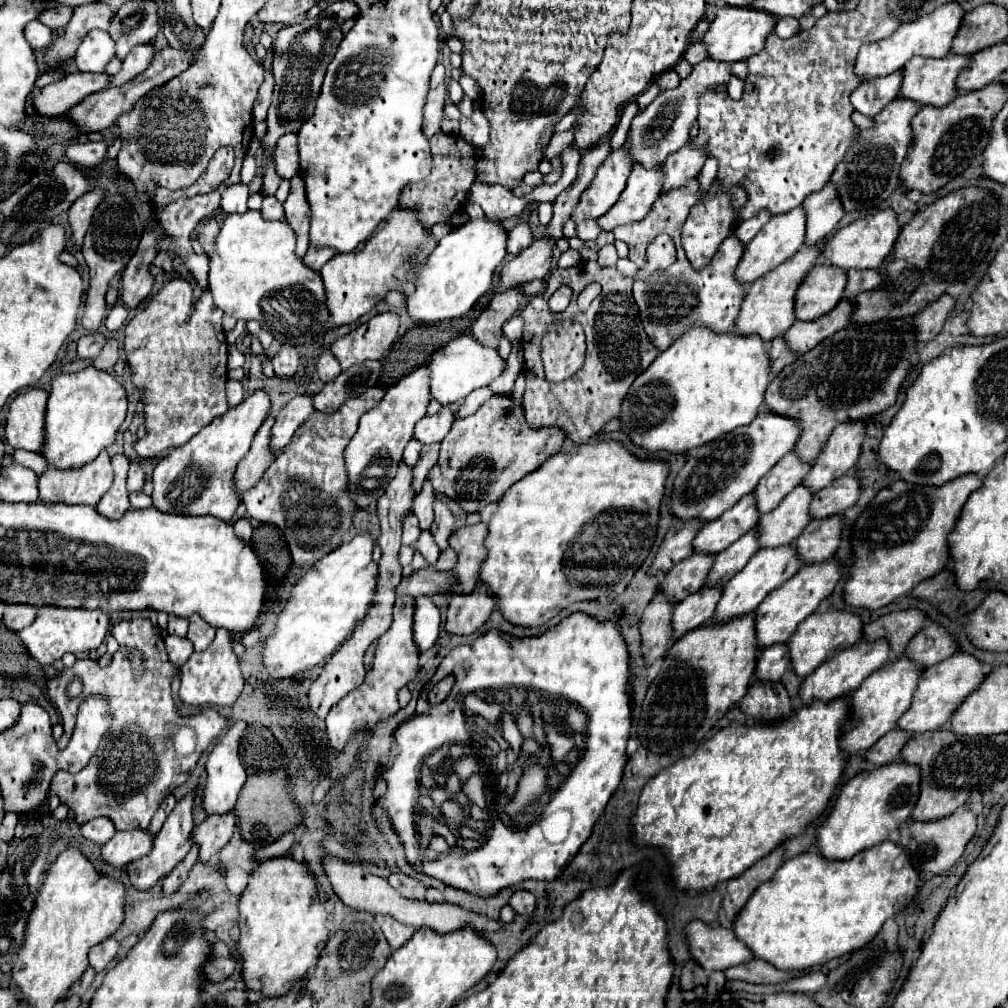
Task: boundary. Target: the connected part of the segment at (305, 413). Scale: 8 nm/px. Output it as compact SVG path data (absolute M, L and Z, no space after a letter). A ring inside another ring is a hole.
M297 395L297 397L293 397L277 413L275 425L271 429L271 441L269 441L269 449L271 449L273 459L277 459L283 453L283 449L291 441L291 437L297 431L297 427L301 425L301 421L305 421L305 417L309 417L311 413L315 413L311 395Z

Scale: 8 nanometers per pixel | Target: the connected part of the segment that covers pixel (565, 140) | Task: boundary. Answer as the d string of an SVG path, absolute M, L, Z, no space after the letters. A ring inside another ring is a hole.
M565 131L565 133L555 133L549 141L549 145L543 149L543 159L551 159L549 153L561 153L567 145L569 145L569 133L573 131Z

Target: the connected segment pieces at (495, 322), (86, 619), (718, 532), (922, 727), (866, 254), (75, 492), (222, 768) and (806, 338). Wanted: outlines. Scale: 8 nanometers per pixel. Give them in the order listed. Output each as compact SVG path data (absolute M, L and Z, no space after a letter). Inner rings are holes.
M519 287L495 295L491 299L489 307L473 323L471 335L481 345L497 349L499 347L499 339L501 339L501 327L503 327L503 323L507 319L511 319L511 315L515 315L515 311L521 307L523 301L525 301L525 297L523 297Z
M39 607L33 625L19 631L19 639L23 641L27 653L39 661L41 665L49 665L55 659L61 659L63 653L83 653L95 651L105 641L111 629L109 615L95 609L65 609L65 607Z
M753 495L743 497L729 513L721 515L721 521L713 525L703 525L693 539L693 551L705 555L717 555L743 537L757 523L757 507L753 505Z
M955 653L949 659L927 667L913 693L911 707L897 721L897 729L907 731L907 733L925 733L925 731L945 729L953 709L961 705L961 701L971 693L971 689L977 689L977 685L985 679L985 673L979 669L981 669L979 659L967 653Z
M883 209L875 215L861 217L861 219L853 221L851 225L839 229L831 239L827 239L823 257L831 267L837 267L843 271L877 269L877 265L881 265L881 261L889 255L889 249L893 249L893 241L897 239L899 229L901 229L901 225L897 223L897 215L891 209Z
M101 451L93 463L79 469L47 469L39 477L39 497L41 501L65 501L69 505L83 503L95 507L103 493L109 491L111 481L111 459L105 451Z
M237 721L235 725L231 725L207 757L207 767L205 767L207 769L207 783L203 789L203 809L207 815L223 815L223 813L233 811L233 807L235 807L237 795L247 779L245 769L239 759L239 739L245 733L245 729L247 729L247 725L243 721Z
M839 301L835 309L831 309L815 321L795 321L791 329L785 333L787 347L793 353L801 355L819 345L825 337L831 337L833 333L845 329L849 325L849 305L849 301Z

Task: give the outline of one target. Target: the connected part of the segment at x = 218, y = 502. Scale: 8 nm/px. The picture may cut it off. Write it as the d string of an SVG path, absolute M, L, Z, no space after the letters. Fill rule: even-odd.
M255 391L243 403L213 419L185 445L171 449L153 471L153 505L165 513L179 515L213 515L221 521L231 521L239 501L233 491L233 473L241 457L269 413L269 395Z

